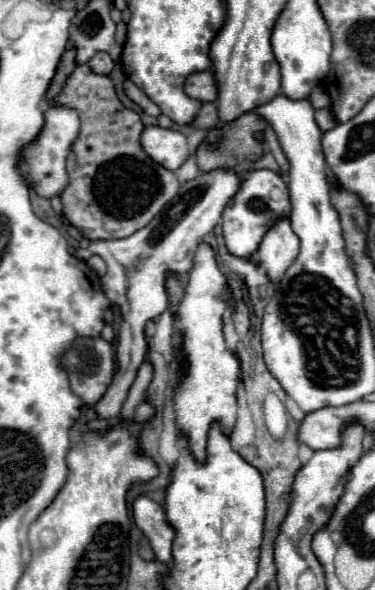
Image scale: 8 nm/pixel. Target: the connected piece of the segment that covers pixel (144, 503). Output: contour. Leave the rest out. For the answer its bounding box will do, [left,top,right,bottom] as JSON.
[133,495,175,563]

